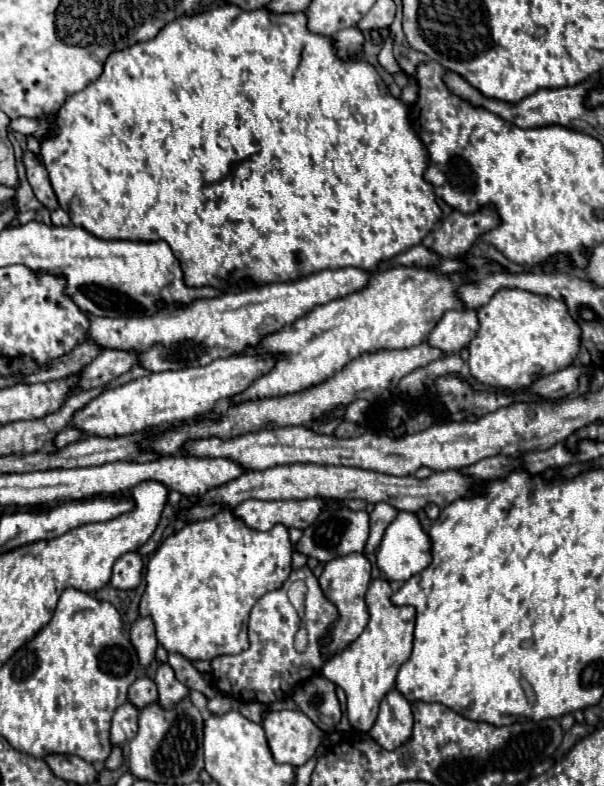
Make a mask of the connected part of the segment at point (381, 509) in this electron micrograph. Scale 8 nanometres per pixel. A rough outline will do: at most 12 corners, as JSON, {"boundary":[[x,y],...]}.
{"boundary":[[391,504],[369,514],[369,538],[363,554],[373,554],[385,528],[397,516]]}

